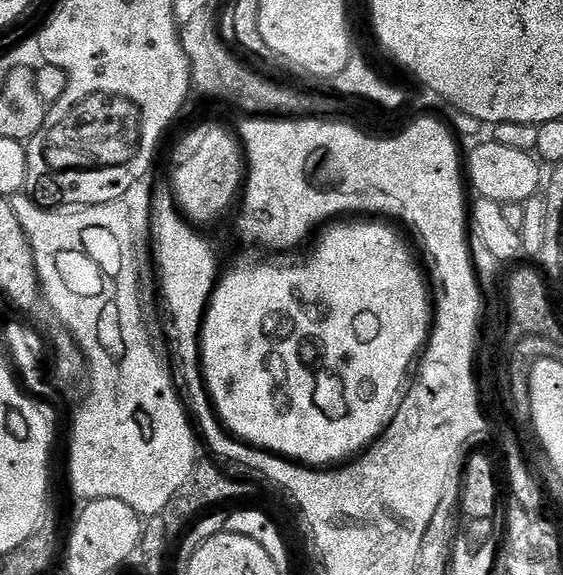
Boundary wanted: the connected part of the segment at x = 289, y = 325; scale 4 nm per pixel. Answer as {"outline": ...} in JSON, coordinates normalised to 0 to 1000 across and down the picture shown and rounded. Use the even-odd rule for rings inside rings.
{"outline":[[[632,390],[632,397],[597,397],[597,403],[584,403],[567,426],[568,431],[561,430],[556,442],[513,461],[421,450],[412,480],[384,496],[391,510],[375,520],[369,532],[377,546],[377,557],[369,553],[369,657],[377,661],[377,682],[384,682],[384,697],[391,701],[391,717],[398,717],[398,730],[405,730],[405,737],[412,737],[428,758],[440,758],[440,765],[488,779],[496,791],[526,793],[542,810],[581,810],[590,800],[613,802],[631,795],[650,779],[647,765],[661,765],[675,744],[703,730],[721,650],[757,603],[762,555],[753,494],[746,494],[746,464],[732,459],[732,445],[725,445],[725,431],[710,424],[710,410],[703,410],[703,403],[675,397],[675,390]]]}

